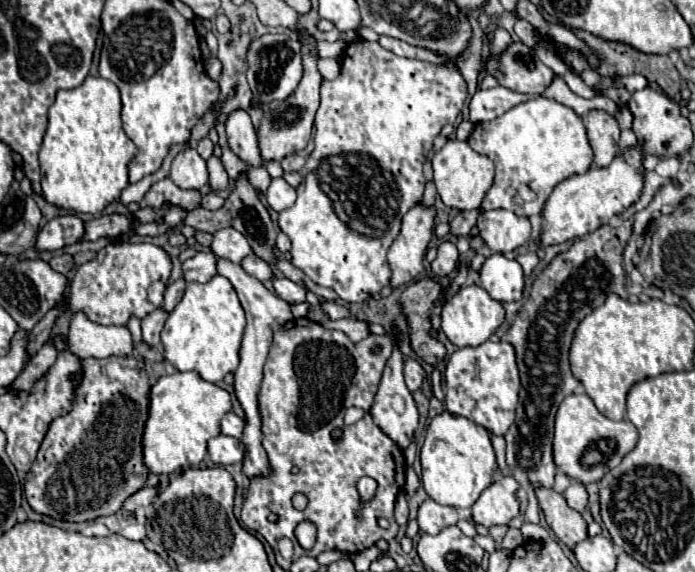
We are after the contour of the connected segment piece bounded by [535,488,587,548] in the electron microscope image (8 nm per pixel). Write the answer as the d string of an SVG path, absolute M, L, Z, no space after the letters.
M535 488L535 494L549 528L563 544L575 548L577 542L587 538L587 522L577 510L569 508L563 494L549 488Z

